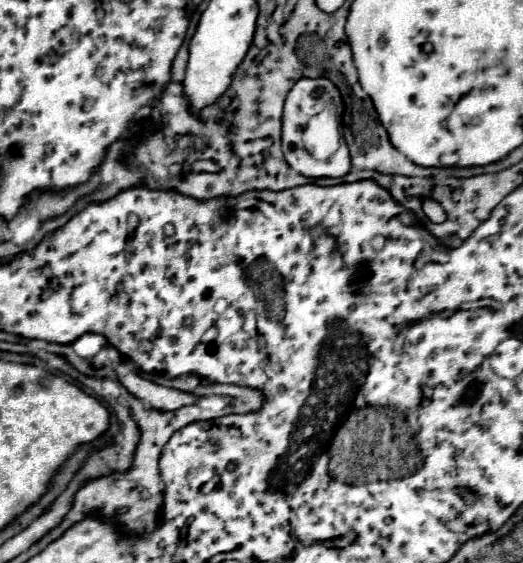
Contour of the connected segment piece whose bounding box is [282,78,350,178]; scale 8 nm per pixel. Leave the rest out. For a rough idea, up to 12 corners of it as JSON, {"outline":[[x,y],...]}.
{"outline":[[302,78],[288,92],[282,150],[292,170],[320,178],[350,172],[346,144],[316,162],[304,126],[328,102],[342,106],[330,80]]}

